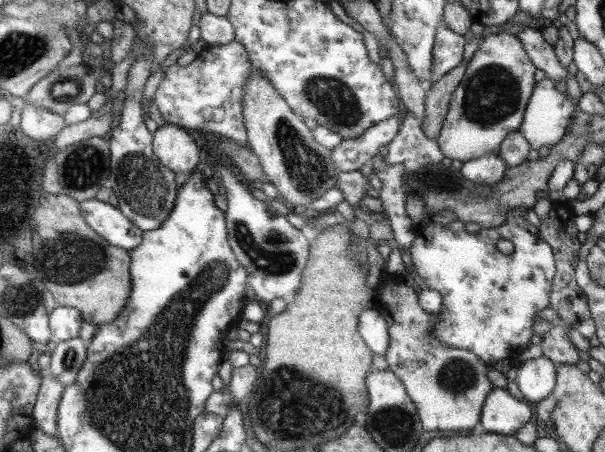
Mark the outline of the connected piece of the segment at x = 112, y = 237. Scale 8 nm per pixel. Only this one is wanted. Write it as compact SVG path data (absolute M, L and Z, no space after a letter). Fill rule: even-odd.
M96 199L79 203L79 207L83 219L111 246L130 252L143 242L143 232L119 208Z

